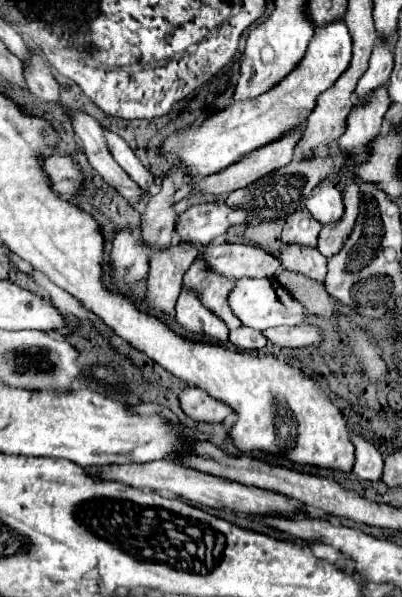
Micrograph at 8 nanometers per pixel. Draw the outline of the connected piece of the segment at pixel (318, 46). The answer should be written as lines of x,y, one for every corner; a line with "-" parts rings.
345,20
317,26
305,56
281,82
277,82
271,90
263,92
257,98
231,102
227,108
199,118
199,122
193,126
177,128
169,136
165,136
165,140
157,148
157,154
161,158
173,156
173,160
185,166
191,178
203,178
207,174
221,172
223,168
245,156
245,152
281,138
287,130
301,124
305,116
309,116
317,96
323,90
331,88
335,80
347,70
351,62
351,44
353,42

